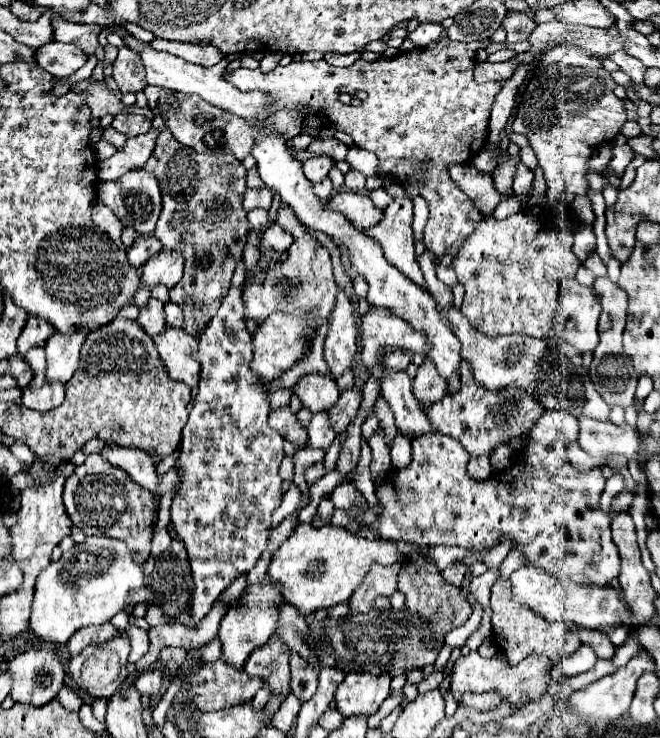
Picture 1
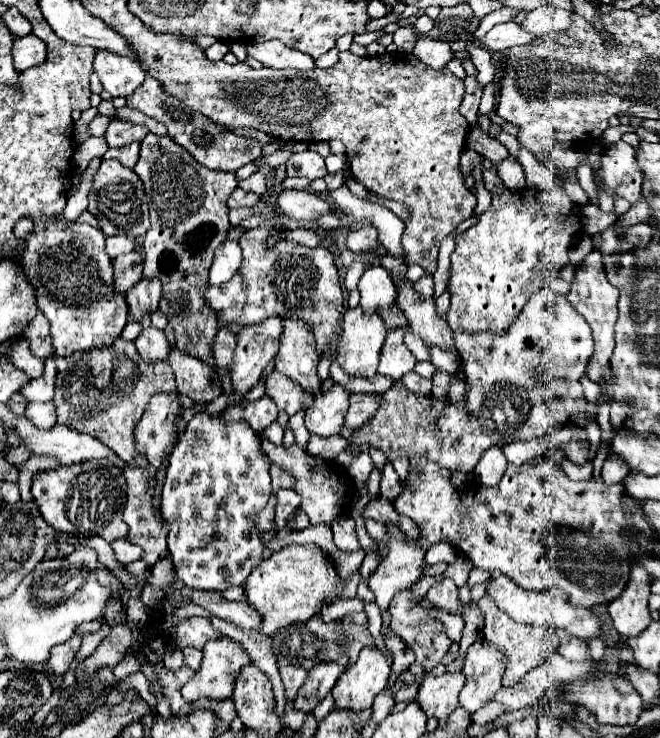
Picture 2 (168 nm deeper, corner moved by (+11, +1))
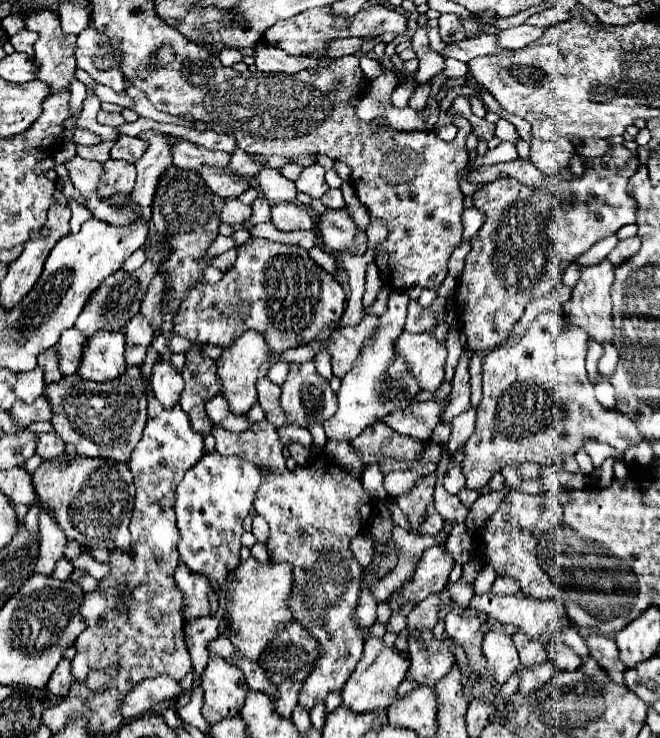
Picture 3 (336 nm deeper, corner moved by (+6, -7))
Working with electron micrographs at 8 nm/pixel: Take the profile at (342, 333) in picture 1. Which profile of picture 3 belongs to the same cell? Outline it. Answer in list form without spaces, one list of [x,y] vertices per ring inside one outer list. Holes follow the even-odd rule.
[[[251,236],[245,244],[241,244],[241,246],[237,248],[237,260],[235,260],[233,268],[229,268],[219,282],[215,282],[215,284],[197,284],[195,288],[189,290],[185,302],[181,304],[181,312],[173,318],[173,330],[175,330],[177,334],[185,336],[187,340],[197,342],[197,344],[221,344],[221,346],[231,346],[231,344],[235,342],[235,338],[239,338],[245,330],[251,330],[251,328],[253,328],[255,332],[259,332],[259,334],[265,336],[265,340],[267,340],[267,344],[271,346],[273,354],[281,354],[281,352],[287,350],[287,348],[297,348],[297,346],[303,346],[303,344],[311,342],[323,328],[327,328],[331,322],[337,322],[337,320],[341,318],[343,310],[345,310],[345,292],[343,292],[341,284],[335,280],[333,274],[325,272],[315,260],[311,260],[309,254],[307,254],[307,250],[303,250],[303,248],[299,248],[299,246],[287,246],[287,244],[281,244],[281,242],[267,240],[267,238],[255,238],[255,236]]]

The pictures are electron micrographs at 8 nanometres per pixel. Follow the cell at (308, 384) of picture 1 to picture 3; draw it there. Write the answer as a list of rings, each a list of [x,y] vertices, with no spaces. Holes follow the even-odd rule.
[[[261,378],[257,382],[257,394],[259,394],[259,404],[261,408],[265,410],[265,418],[275,424],[277,428],[279,426],[287,426],[289,424],[289,416],[285,416],[285,412],[281,412],[281,404],[279,404],[279,398],[281,398],[281,386],[273,384],[269,378]]]

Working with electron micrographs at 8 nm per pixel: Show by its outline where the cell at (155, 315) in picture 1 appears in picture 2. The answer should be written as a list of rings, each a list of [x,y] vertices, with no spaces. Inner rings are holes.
[[[154,326],[146,328],[146,330],[138,336],[136,348],[138,348],[138,354],[142,356],[142,360],[148,362],[148,364],[154,364],[154,362],[158,362],[158,360],[166,360],[168,354],[170,354],[170,344],[166,342],[164,332],[156,330]]]

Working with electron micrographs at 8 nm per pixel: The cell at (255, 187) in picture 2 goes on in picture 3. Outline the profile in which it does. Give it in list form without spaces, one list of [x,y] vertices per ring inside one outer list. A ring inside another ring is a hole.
[[[257,196],[251,206],[253,206],[253,216],[251,216],[251,220],[245,226],[255,226],[255,224],[271,220],[271,206],[269,206],[269,202],[265,198]]]

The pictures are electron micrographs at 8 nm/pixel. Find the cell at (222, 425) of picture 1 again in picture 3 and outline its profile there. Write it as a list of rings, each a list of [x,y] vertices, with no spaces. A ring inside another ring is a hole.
[[[215,448],[205,452],[175,490],[177,528],[181,532],[179,556],[181,562],[195,574],[203,574],[225,588],[241,562],[243,518],[253,508],[257,488],[261,486],[261,470],[243,456],[221,456]]]

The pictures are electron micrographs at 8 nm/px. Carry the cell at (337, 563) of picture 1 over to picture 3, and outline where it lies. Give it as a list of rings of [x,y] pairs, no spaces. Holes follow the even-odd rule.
[[[249,558],[245,562],[239,564],[239,568],[235,570],[235,586],[233,592],[229,596],[229,592],[225,592],[227,598],[227,618],[231,620],[231,626],[237,630],[237,634],[233,634],[233,628],[229,628],[229,640],[237,646],[237,656],[239,658],[249,658],[249,660],[257,660],[259,654],[265,650],[265,646],[279,634],[277,626],[285,626],[293,620],[293,614],[289,612],[289,592],[293,588],[293,568],[289,568],[287,564],[261,564],[255,558]]]

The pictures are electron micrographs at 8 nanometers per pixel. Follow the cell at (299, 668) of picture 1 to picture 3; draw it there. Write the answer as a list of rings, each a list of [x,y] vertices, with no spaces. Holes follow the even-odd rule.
[[[285,680],[281,686],[279,686],[279,700],[277,700],[277,712],[283,716],[283,718],[291,718],[291,712],[295,710],[297,706],[297,696],[299,696],[299,690],[303,688],[303,682],[299,680]]]

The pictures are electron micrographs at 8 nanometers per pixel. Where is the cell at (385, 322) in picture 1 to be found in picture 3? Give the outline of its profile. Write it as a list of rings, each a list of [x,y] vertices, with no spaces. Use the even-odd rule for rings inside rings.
[[[365,314],[359,324],[345,326],[339,332],[335,332],[329,348],[335,376],[343,378],[345,372],[351,370],[353,362],[361,354],[361,348],[377,334],[377,328],[379,328],[379,318]]]

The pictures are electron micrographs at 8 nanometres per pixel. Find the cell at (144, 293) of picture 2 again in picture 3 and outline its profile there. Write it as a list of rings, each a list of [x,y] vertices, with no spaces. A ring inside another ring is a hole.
[[[141,314],[133,316],[133,320],[129,320],[129,324],[125,326],[125,338],[127,346],[135,344],[149,346],[153,340],[153,328],[149,328],[149,320],[145,320]]]

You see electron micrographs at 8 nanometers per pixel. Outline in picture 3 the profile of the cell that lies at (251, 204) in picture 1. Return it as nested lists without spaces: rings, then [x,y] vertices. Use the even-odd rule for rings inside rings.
[[[237,198],[235,200],[227,200],[223,212],[221,212],[221,220],[227,224],[243,224],[247,222],[251,216],[251,206],[241,204]]]

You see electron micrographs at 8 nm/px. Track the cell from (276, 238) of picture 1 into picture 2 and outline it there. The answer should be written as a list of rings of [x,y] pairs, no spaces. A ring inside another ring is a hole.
[[[294,230],[294,232],[280,232],[280,236],[284,236],[284,240],[292,240],[296,244],[302,244],[302,246],[308,246],[308,248],[316,248],[320,246],[320,238],[314,230]]]

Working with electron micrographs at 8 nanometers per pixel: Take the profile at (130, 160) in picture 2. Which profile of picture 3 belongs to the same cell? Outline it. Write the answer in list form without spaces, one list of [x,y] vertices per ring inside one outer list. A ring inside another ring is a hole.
[[[107,160],[103,164],[105,174],[101,178],[101,196],[107,198],[111,194],[127,194],[133,190],[135,186],[135,166],[133,164],[125,164],[123,160]]]

